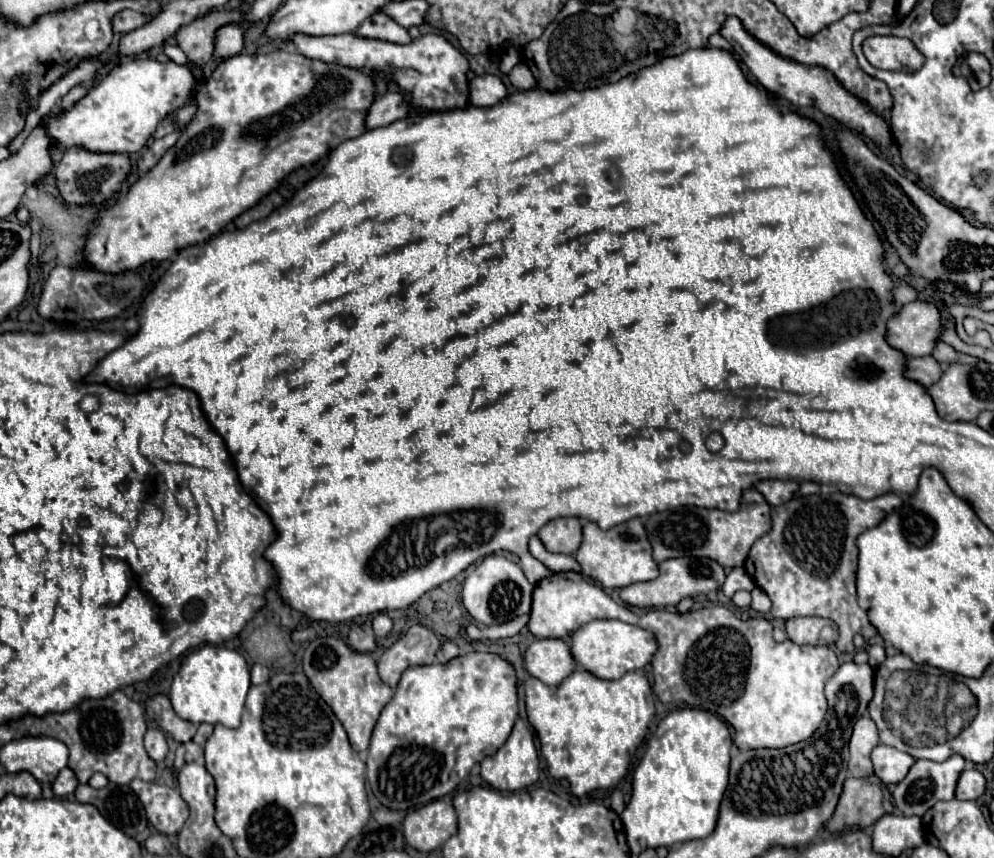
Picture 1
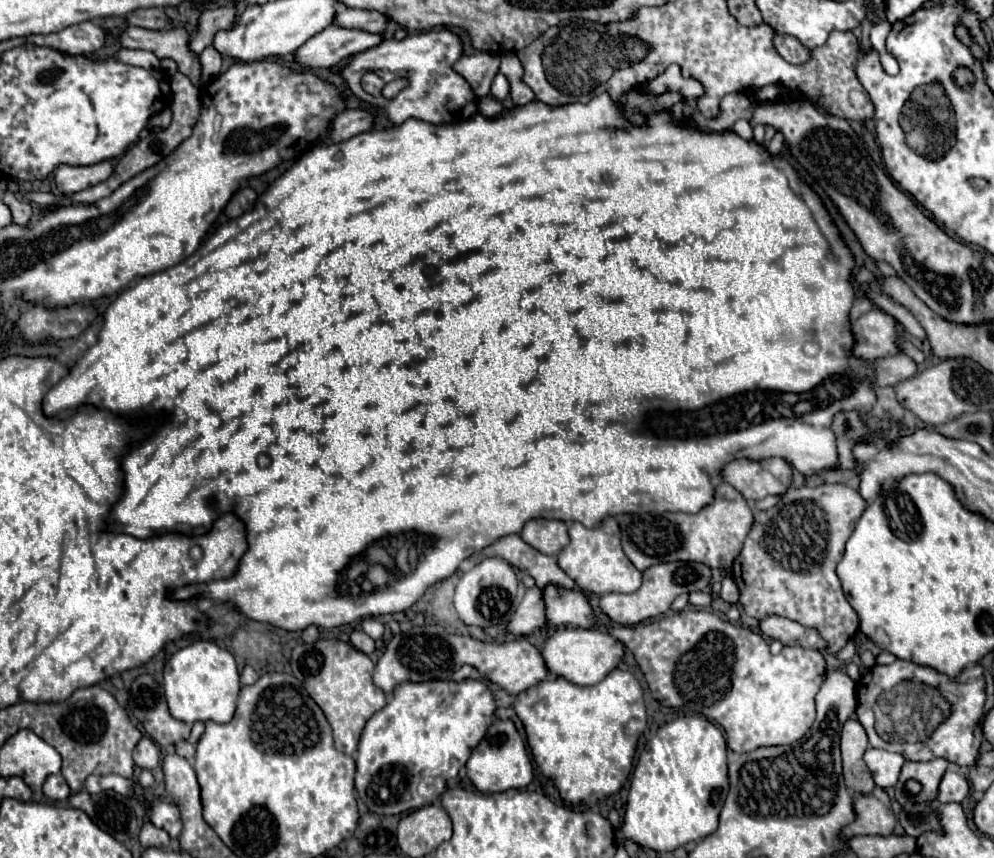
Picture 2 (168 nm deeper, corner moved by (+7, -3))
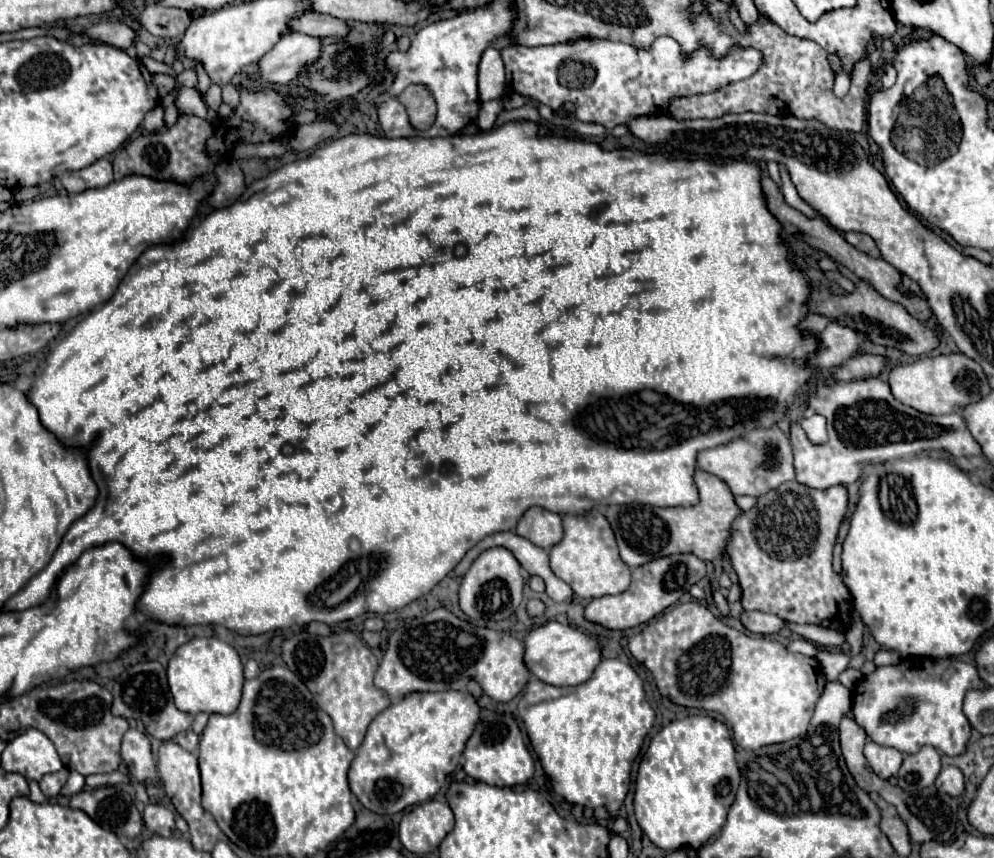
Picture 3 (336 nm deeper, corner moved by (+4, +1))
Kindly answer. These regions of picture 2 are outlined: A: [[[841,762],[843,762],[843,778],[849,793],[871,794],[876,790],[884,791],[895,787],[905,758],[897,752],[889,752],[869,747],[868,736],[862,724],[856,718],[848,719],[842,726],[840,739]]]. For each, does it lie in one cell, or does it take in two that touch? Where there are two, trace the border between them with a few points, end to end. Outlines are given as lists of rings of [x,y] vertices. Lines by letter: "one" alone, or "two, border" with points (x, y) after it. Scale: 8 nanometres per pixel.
A: two, border (869, 747), (863, 753), (862, 758), (876, 789)

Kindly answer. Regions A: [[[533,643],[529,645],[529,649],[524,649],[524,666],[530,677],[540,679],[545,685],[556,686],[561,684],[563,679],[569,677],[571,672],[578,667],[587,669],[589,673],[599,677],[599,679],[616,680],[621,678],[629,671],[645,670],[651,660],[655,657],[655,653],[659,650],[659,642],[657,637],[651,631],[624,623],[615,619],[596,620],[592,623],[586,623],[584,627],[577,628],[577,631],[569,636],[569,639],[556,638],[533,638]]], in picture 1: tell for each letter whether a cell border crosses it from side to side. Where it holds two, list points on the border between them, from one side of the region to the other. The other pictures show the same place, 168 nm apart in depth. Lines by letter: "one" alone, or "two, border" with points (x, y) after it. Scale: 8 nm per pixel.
A: two, border (569, 639), (569, 650), (579, 666)

